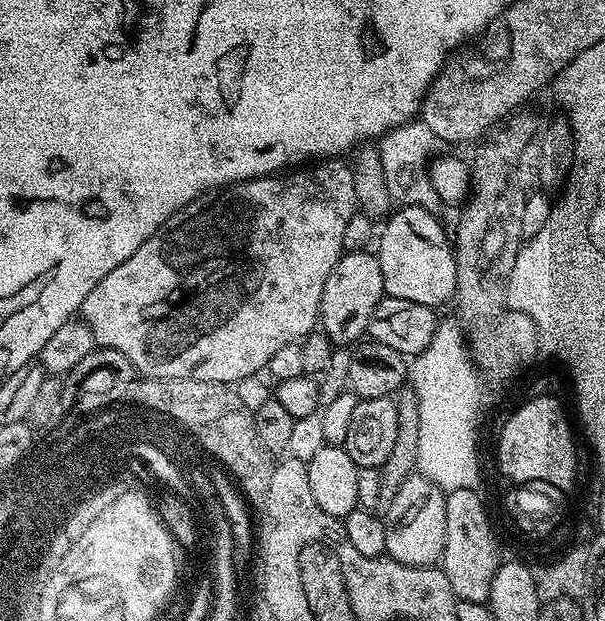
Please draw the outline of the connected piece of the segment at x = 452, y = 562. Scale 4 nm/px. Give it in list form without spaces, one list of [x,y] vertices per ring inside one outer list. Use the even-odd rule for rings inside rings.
[[[455,489],[445,497],[447,537],[439,566],[447,581],[451,581],[453,594],[462,603],[485,603],[491,593],[491,581],[503,562],[503,556],[497,552],[497,535],[489,524],[485,503],[479,496],[471,489]]]

